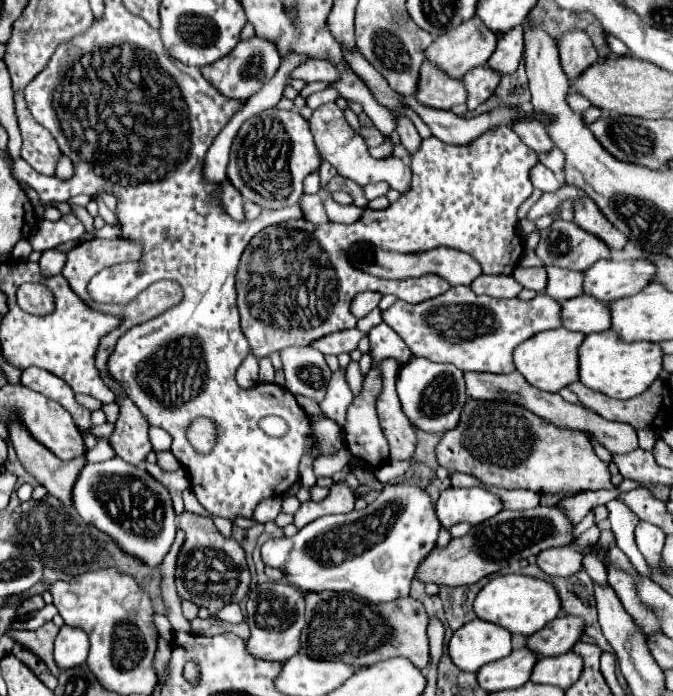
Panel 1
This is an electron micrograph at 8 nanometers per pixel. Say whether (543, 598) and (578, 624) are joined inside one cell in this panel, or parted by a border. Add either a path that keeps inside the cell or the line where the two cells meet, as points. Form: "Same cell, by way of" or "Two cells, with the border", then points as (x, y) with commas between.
Two cells, with the border (527, 638), (530, 635), (536, 634), (542, 627), (545, 627), (562, 613)

